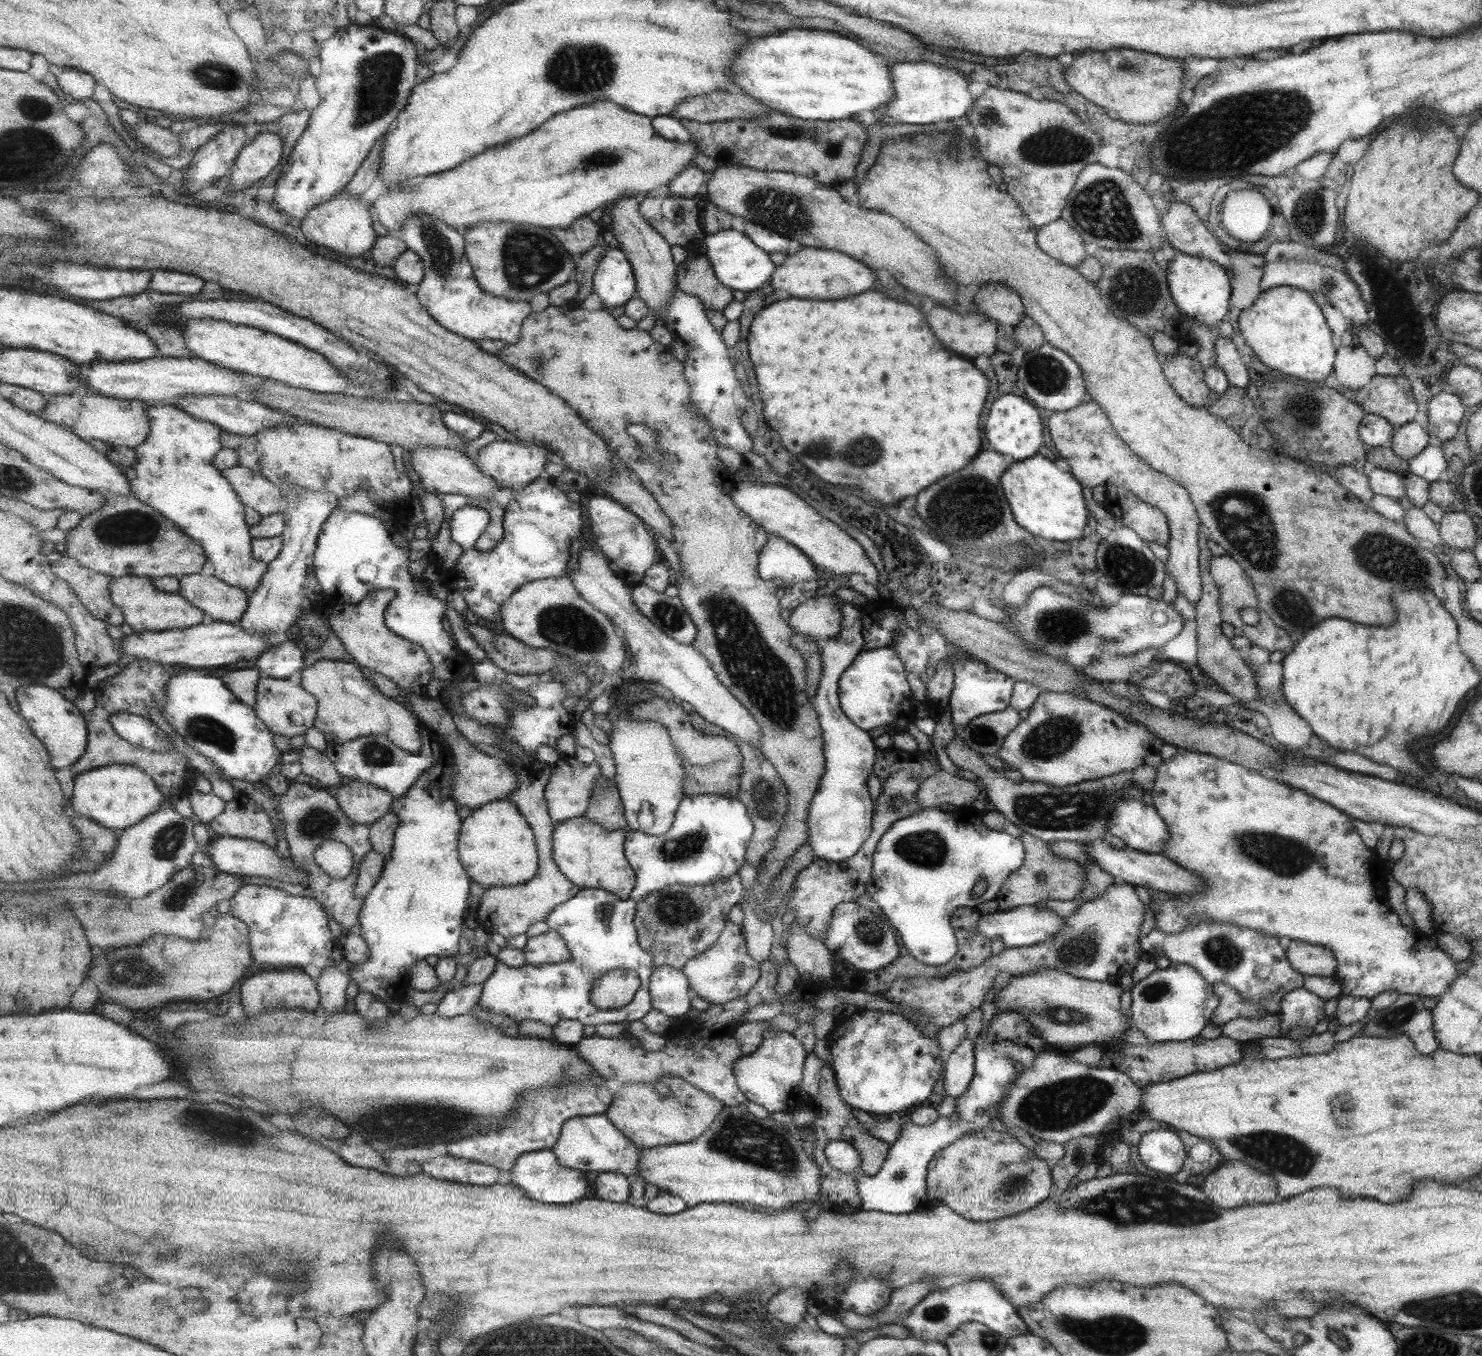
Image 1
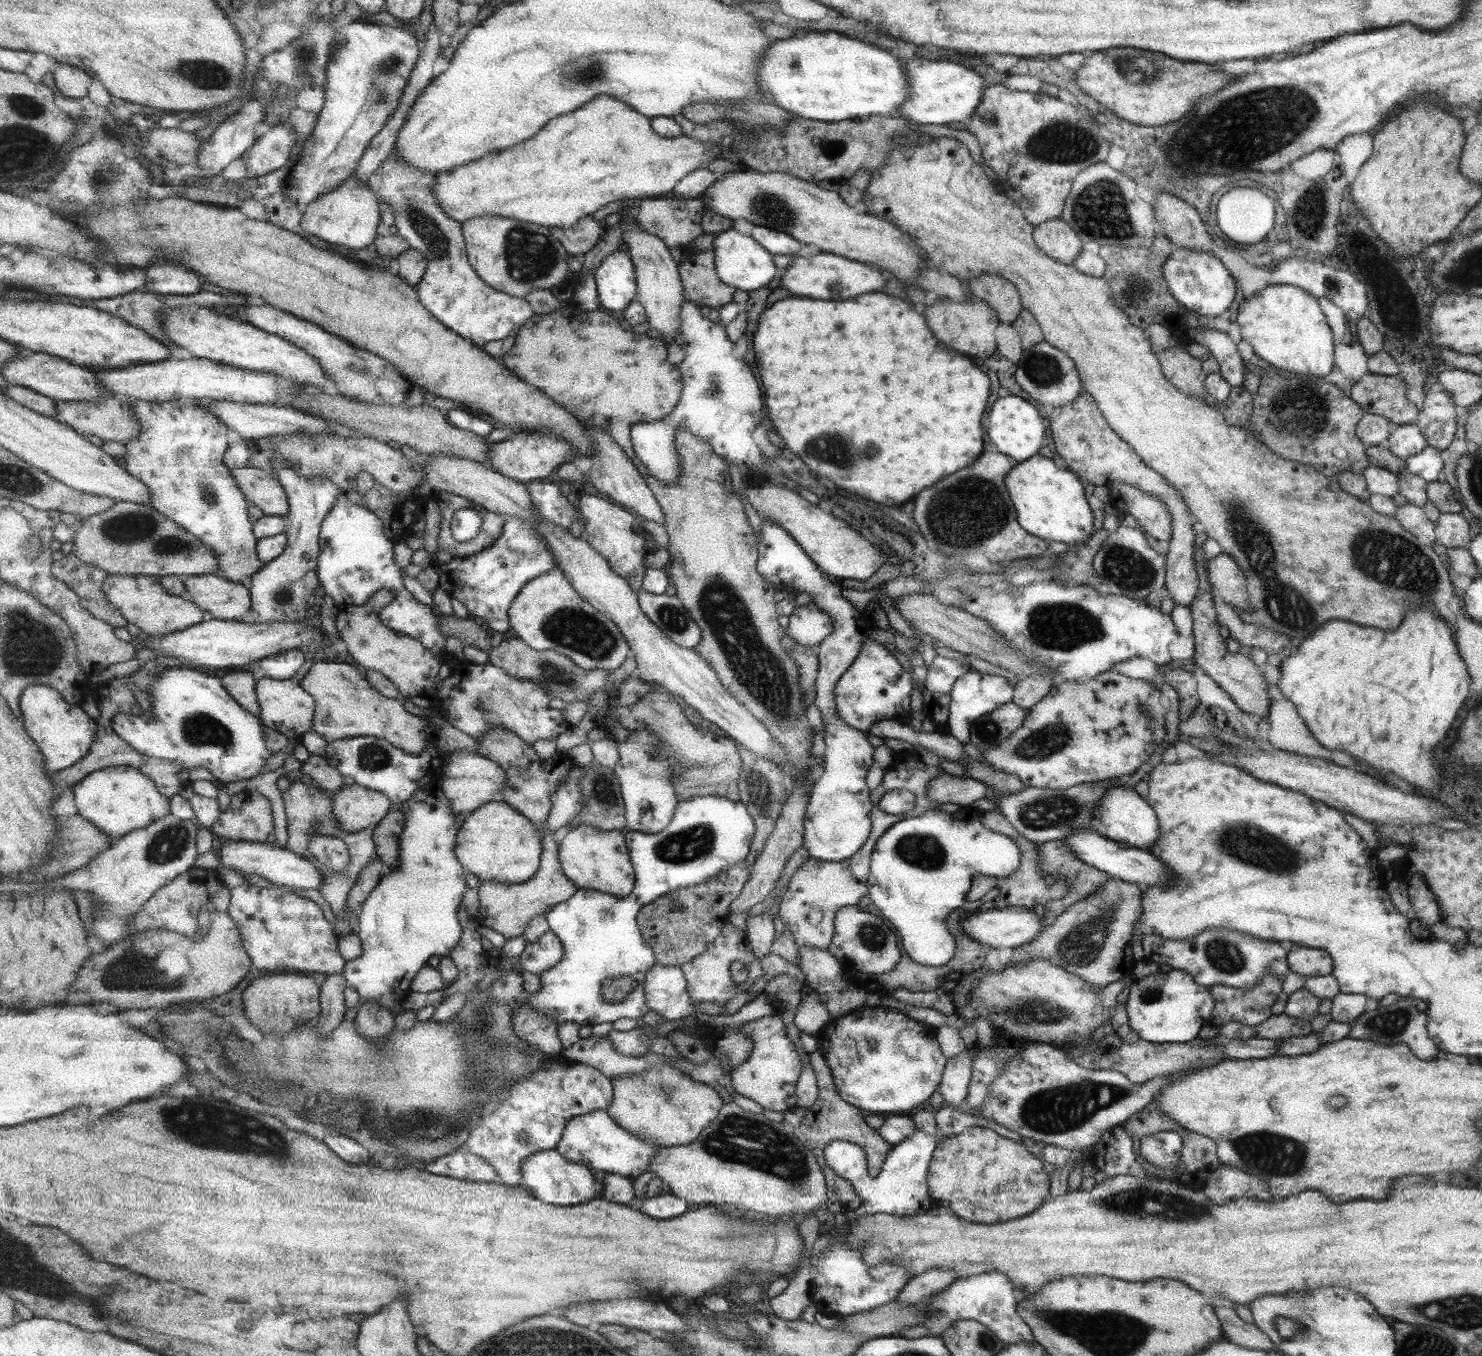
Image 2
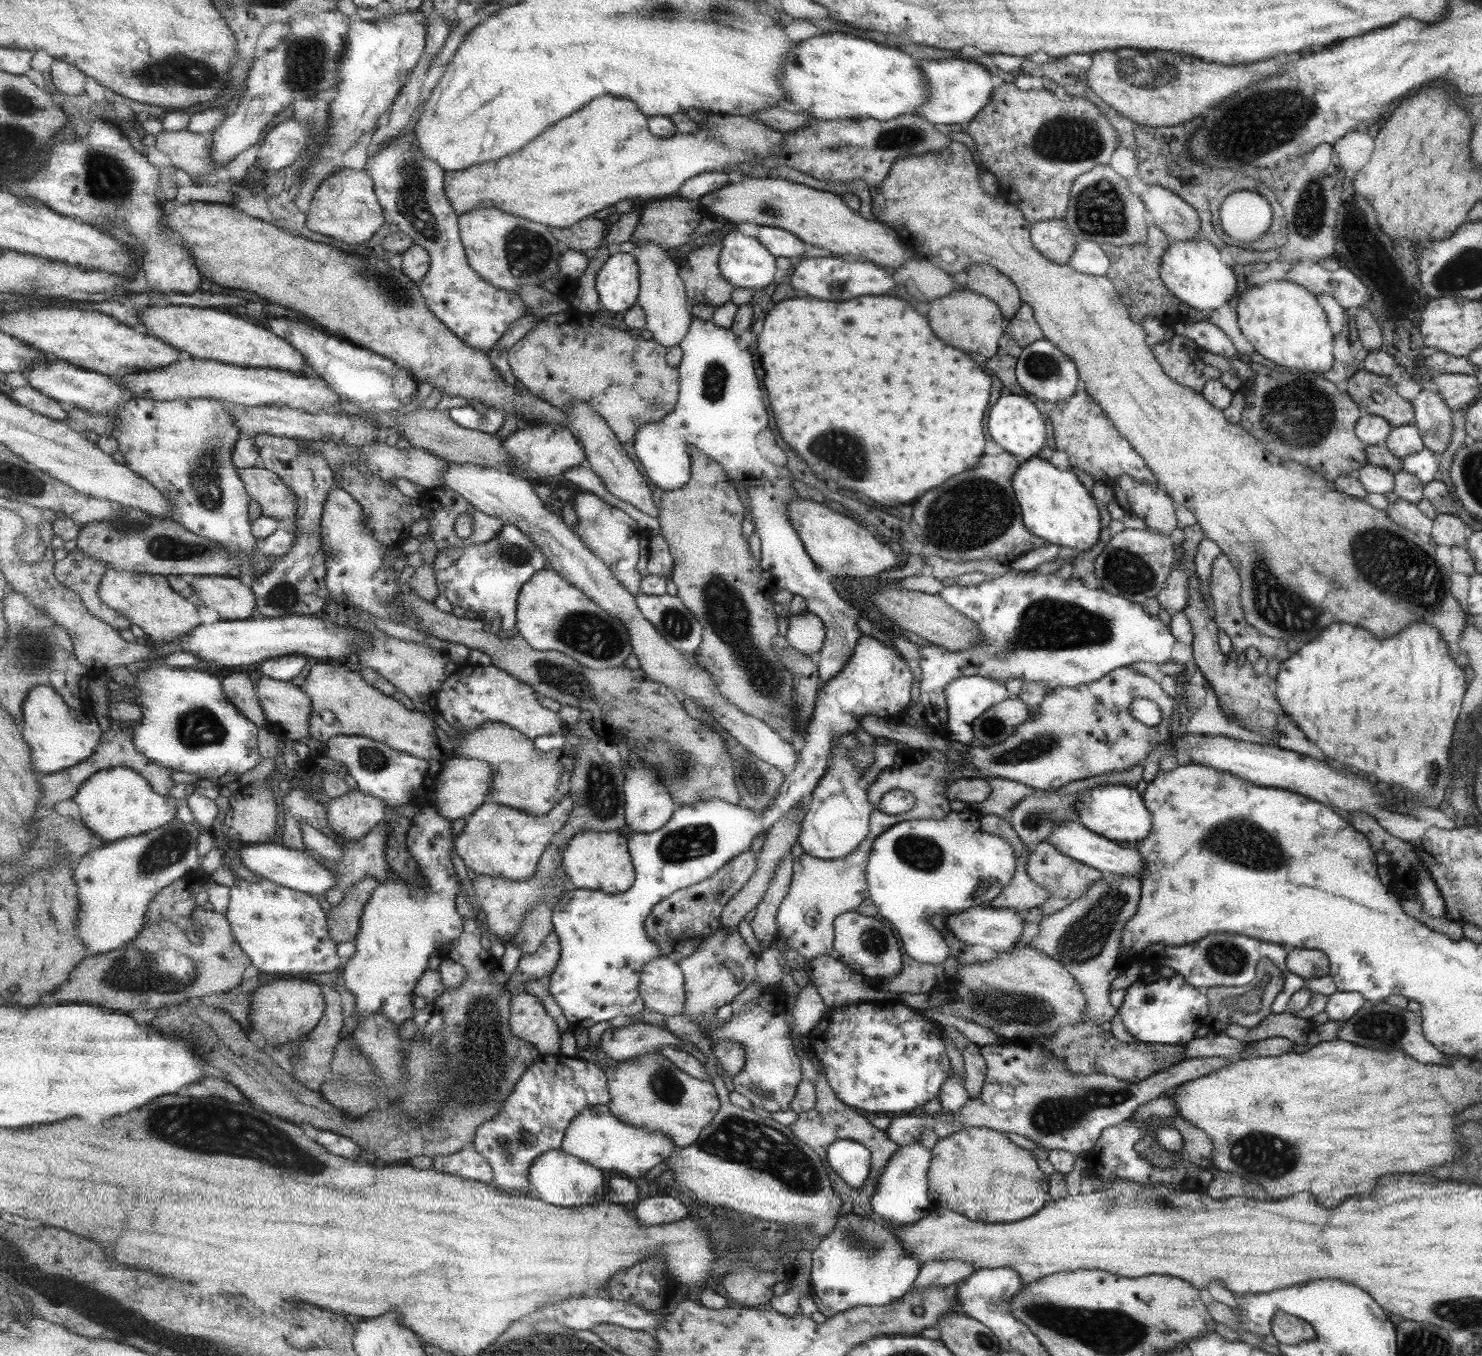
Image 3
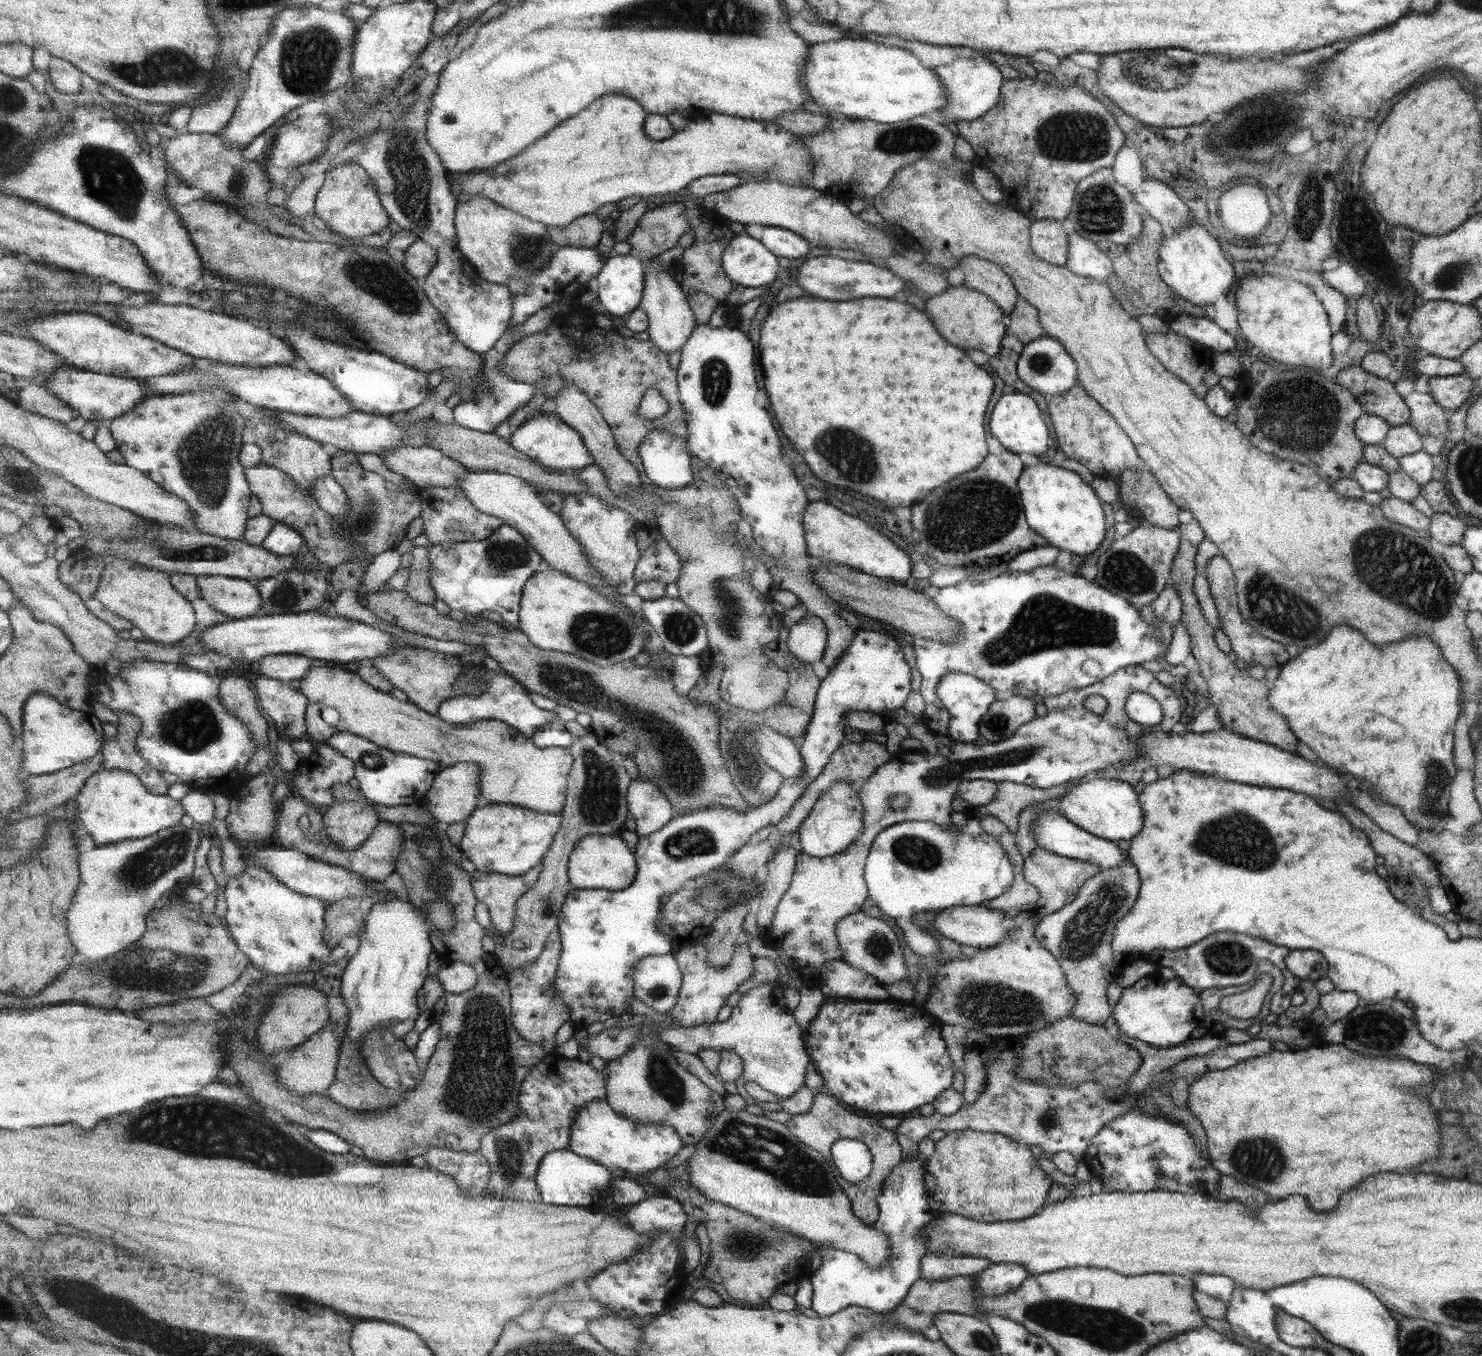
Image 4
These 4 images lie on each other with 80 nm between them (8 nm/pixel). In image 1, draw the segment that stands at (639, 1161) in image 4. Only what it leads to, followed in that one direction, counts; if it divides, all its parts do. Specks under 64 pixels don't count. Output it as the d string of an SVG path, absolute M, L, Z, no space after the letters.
M595 1114L570 1118L563 1125L559 1140L552 1148L559 1162L567 1168L583 1172L611 1173L627 1175L633 1179L638 1174L638 1164L642 1149L639 1148L607 1115Z

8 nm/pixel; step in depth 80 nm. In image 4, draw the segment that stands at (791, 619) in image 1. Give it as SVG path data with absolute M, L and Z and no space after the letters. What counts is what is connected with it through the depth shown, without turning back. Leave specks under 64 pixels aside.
M806 613L788 628L786 645L799 662L819 660L826 648L826 625L816 616Z

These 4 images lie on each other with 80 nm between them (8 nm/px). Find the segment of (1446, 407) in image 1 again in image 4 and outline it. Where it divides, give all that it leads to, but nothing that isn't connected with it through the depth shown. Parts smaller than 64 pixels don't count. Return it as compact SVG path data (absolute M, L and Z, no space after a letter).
M1412 391L1409 395L1406 395L1403 400L1410 410L1408 424L1417 432L1419 439L1422 440L1422 450L1427 454L1437 456L1441 452L1441 446L1446 443L1448 428L1447 410L1439 406L1429 393Z

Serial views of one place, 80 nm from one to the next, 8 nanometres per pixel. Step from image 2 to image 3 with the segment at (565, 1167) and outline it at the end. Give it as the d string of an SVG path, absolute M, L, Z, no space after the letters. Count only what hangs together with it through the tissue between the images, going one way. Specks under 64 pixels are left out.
M551 1149L541 1153L529 1167L531 1188L537 1198L547 1204L563 1208L594 1205L607 1199L607 1182L603 1171L561 1149Z

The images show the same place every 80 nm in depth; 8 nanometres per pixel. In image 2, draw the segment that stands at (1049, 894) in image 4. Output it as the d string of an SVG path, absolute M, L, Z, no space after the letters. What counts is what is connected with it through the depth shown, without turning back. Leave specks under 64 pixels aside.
M1050 841L1037 844L1037 856L1040 858L1040 876L1047 873L1054 877L1061 877L1064 874L1069 890L1065 896L1059 899L1049 900L1043 905L1043 920L1055 920L1069 906L1077 901L1082 901L1084 898L1089 898L1103 883L1108 879L1108 875L1104 872L1099 872L1096 868L1086 865L1085 863L1073 857L1059 841Z

